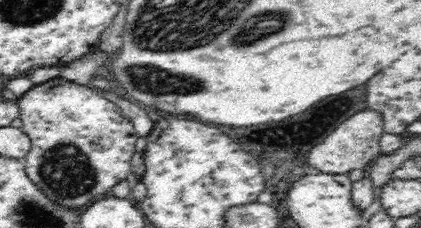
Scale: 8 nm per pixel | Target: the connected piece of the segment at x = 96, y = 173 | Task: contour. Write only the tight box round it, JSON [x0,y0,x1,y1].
[19,77,137,210]

